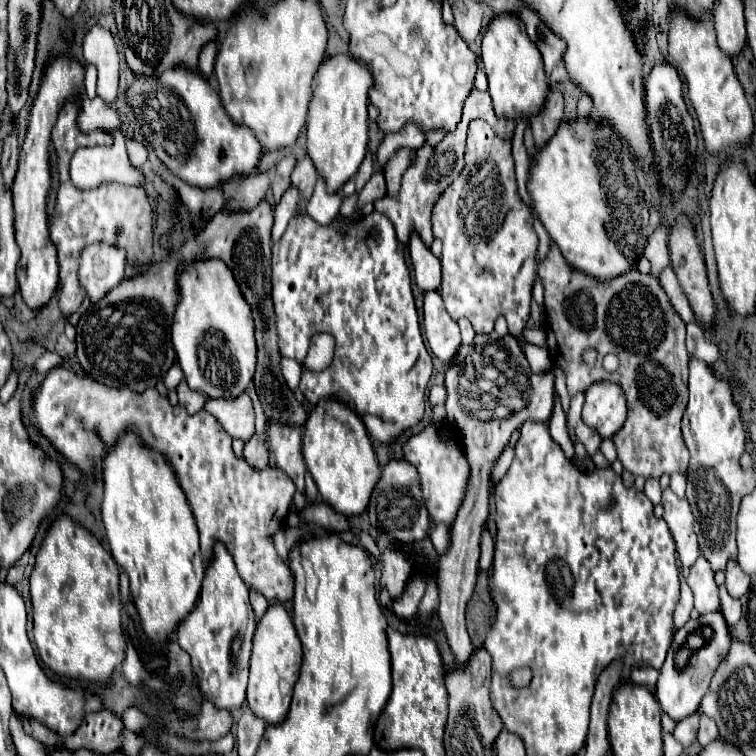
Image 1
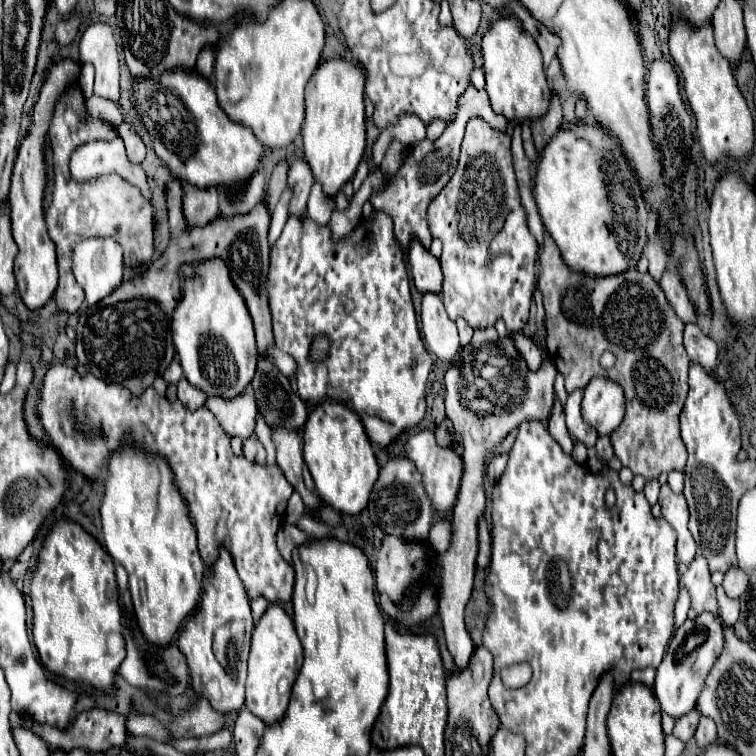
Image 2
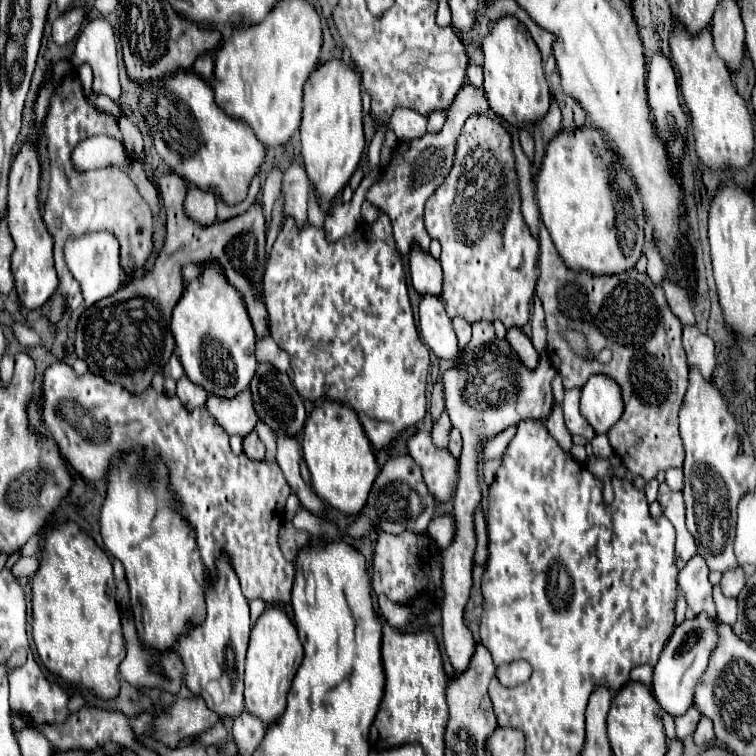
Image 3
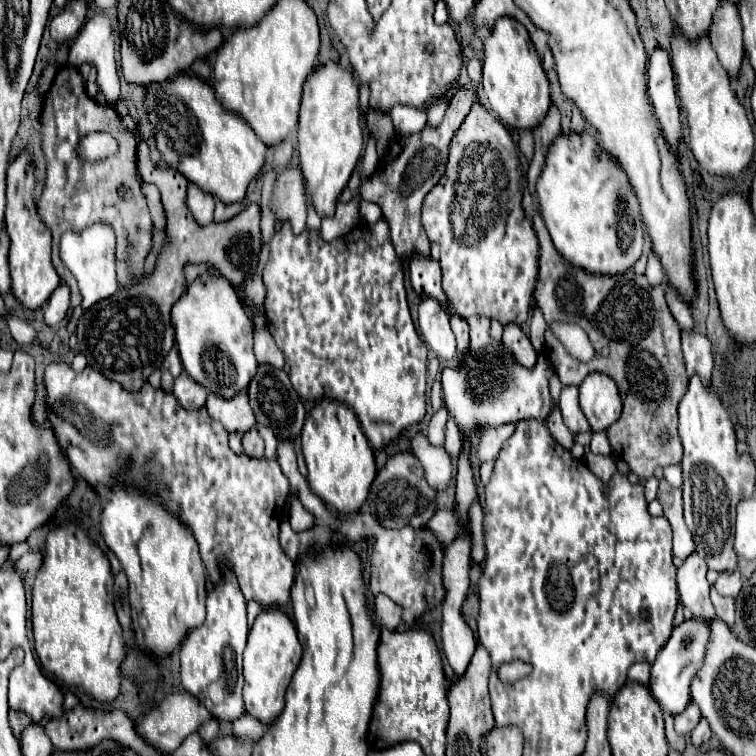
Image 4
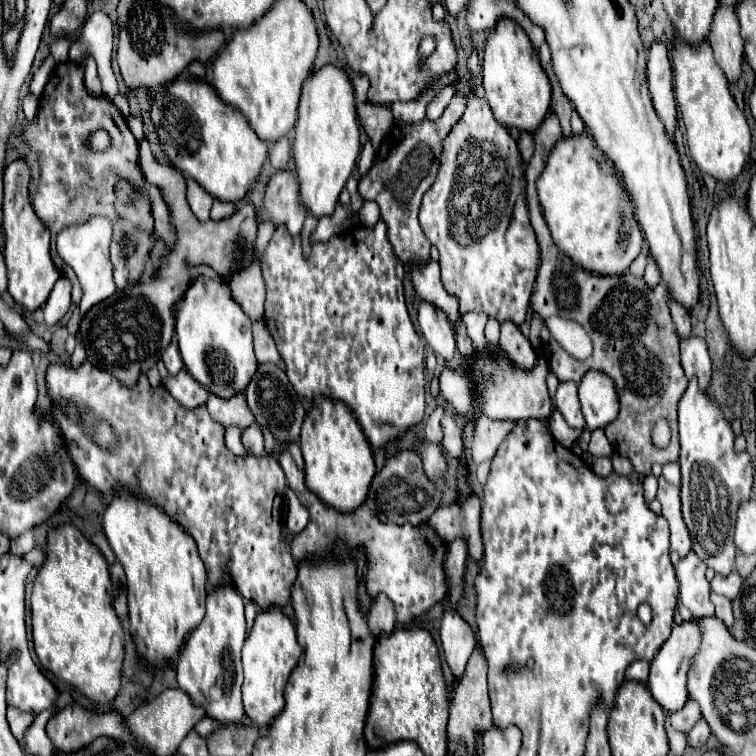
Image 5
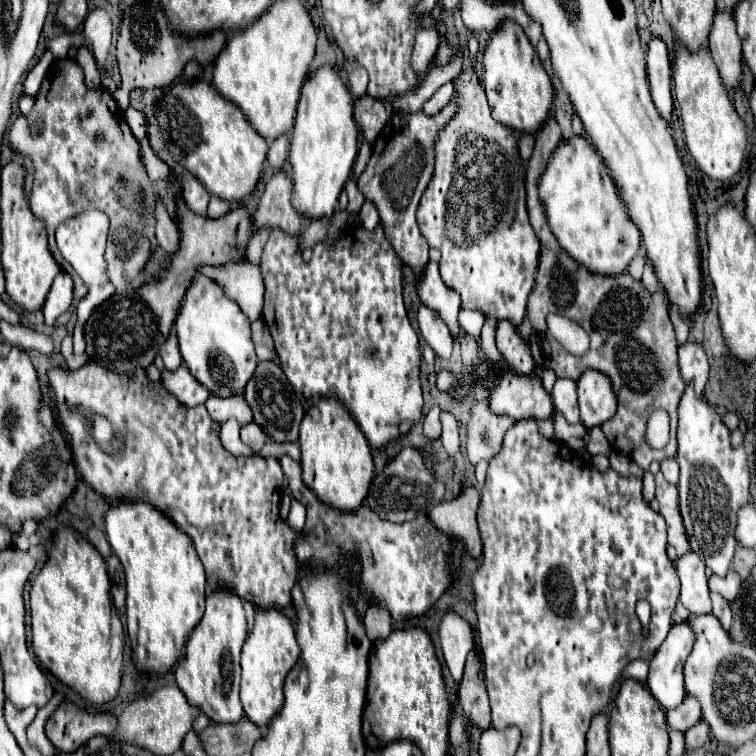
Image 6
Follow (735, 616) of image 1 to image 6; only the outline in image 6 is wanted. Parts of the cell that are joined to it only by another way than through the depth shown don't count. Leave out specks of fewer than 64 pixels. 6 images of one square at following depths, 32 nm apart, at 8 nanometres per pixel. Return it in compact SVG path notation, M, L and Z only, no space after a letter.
M710 594L712 598L712 606L714 606L714 616L722 622L724 630L730 630L730 624L732 624L732 610L730 610L730 604L720 596L720 594Z

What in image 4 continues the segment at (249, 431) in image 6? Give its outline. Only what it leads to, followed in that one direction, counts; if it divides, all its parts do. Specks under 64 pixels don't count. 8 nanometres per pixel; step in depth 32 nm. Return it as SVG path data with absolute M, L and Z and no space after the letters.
M252 428L248 434L242 436L242 444L244 444L244 452L252 458L262 458L264 456L264 442L258 434L256 428Z

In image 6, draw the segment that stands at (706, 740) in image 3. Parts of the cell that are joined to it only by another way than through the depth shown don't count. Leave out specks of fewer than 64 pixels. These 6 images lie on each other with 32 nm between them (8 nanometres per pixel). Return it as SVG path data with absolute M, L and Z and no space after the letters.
M700 720L696 726L692 726L688 732L686 732L686 748L688 750L694 750L694 748L700 748L704 746L704 742L708 740L708 724L704 720Z

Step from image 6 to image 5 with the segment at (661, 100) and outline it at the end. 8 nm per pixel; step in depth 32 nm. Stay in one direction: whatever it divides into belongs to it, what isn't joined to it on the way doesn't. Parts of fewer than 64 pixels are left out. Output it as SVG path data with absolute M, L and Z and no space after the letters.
M654 42L648 52L648 90L658 118L662 120L666 134L674 138L678 130L678 104L674 98L672 64L664 44Z

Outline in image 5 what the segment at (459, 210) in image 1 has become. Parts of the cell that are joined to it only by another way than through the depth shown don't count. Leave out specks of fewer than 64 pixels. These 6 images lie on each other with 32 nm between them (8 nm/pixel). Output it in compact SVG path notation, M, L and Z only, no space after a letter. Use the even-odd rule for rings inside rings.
M462 90L468 94L468 108L460 122L452 128L450 136L444 140L444 154L440 160L440 174L432 188L424 194L420 206L420 226L430 240L440 250L442 284L450 296L458 298L458 308L462 312L482 312L498 322L522 324L530 308L530 294L538 274L538 242L530 226L528 208L524 204L526 180L524 162L518 152L514 138L508 128L504 128L492 116L488 104L474 90ZM506 160L506 162L500 162ZM508 174L512 178L512 190L508 188ZM514 174L514 176L512 176Z

